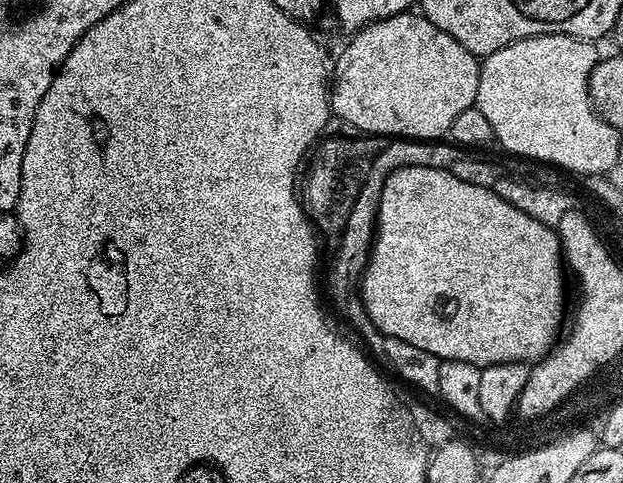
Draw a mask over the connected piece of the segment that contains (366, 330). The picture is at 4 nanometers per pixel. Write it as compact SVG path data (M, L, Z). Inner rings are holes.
M394 139L385 144L378 157L371 163L366 181L363 182L362 190L338 239L338 242L340 242L338 251L332 259L332 267L328 271L328 293L339 317L349 324L352 329L355 328L375 351L382 349L385 336L370 321L364 303L359 298L357 283L364 273L365 265L368 264L374 238L377 207L381 201L381 193L385 187L386 177L398 168L442 168L449 170L453 163L463 156L463 150L448 141ZM350 307L358 307L358 309L354 309L354 317L352 317L352 313L349 313Z

